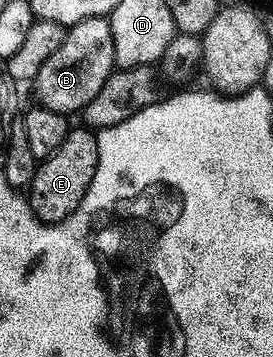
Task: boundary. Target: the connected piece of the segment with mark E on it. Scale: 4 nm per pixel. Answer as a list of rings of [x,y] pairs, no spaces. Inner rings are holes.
[[[68,128],[65,139],[53,155],[42,158],[35,166],[35,174],[30,185],[26,186],[25,196],[31,205],[31,211],[39,222],[45,225],[61,223],[85,199],[85,191],[89,191],[89,183],[93,183],[93,175],[97,171],[97,136],[90,128]]]

